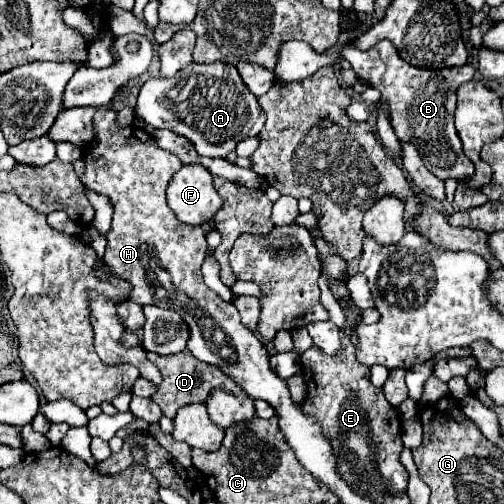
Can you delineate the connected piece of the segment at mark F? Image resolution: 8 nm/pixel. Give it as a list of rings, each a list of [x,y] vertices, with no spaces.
[[[183,165],[167,187],[167,203],[179,221],[203,225],[215,217],[223,199],[213,187],[213,175],[199,165]]]

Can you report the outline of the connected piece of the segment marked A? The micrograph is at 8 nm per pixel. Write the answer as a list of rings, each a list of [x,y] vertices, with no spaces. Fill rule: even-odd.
[[[189,63],[173,77],[149,79],[139,91],[135,117],[185,135],[205,157],[227,157],[239,141],[257,135],[265,123],[257,97],[245,87],[237,69],[225,63]]]

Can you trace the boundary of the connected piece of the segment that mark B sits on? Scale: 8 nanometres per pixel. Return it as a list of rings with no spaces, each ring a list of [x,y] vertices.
[[[379,41],[375,47],[367,51],[359,51],[355,47],[343,47],[333,57],[347,59],[351,63],[351,69],[357,73],[357,79],[361,79],[365,85],[381,93],[381,99],[377,101],[377,105],[387,103],[393,131],[403,143],[411,143],[419,149],[419,153],[423,155],[425,167],[435,177],[439,179],[453,177],[457,181],[463,181],[473,175],[475,167],[465,157],[461,139],[453,125],[453,111],[455,111],[455,101],[457,101],[455,91],[461,83],[467,83],[473,79],[475,69],[471,65],[435,69],[435,71],[419,69],[403,61],[391,41]]]

